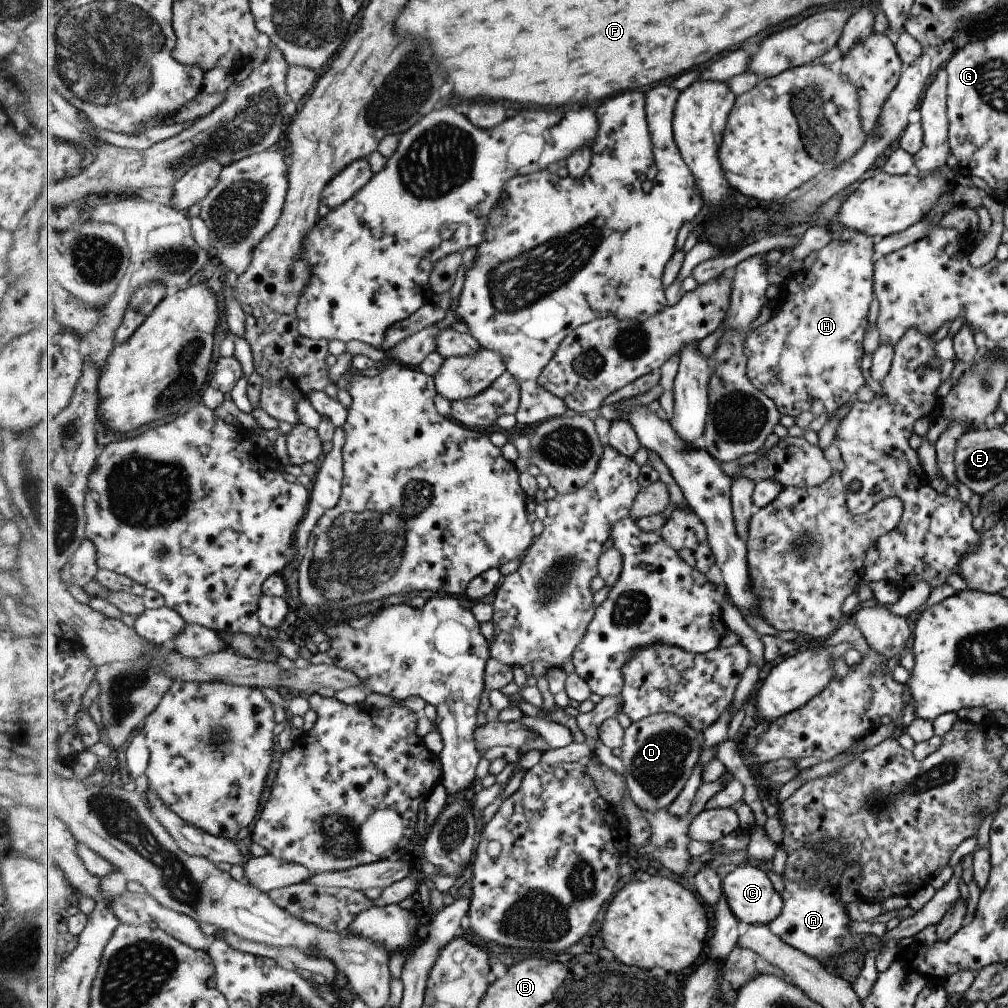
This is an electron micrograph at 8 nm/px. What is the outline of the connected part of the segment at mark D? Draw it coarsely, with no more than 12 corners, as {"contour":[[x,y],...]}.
{"contour":[[667,712],[632,721],[620,757],[645,812],[668,809],[706,741]]}

